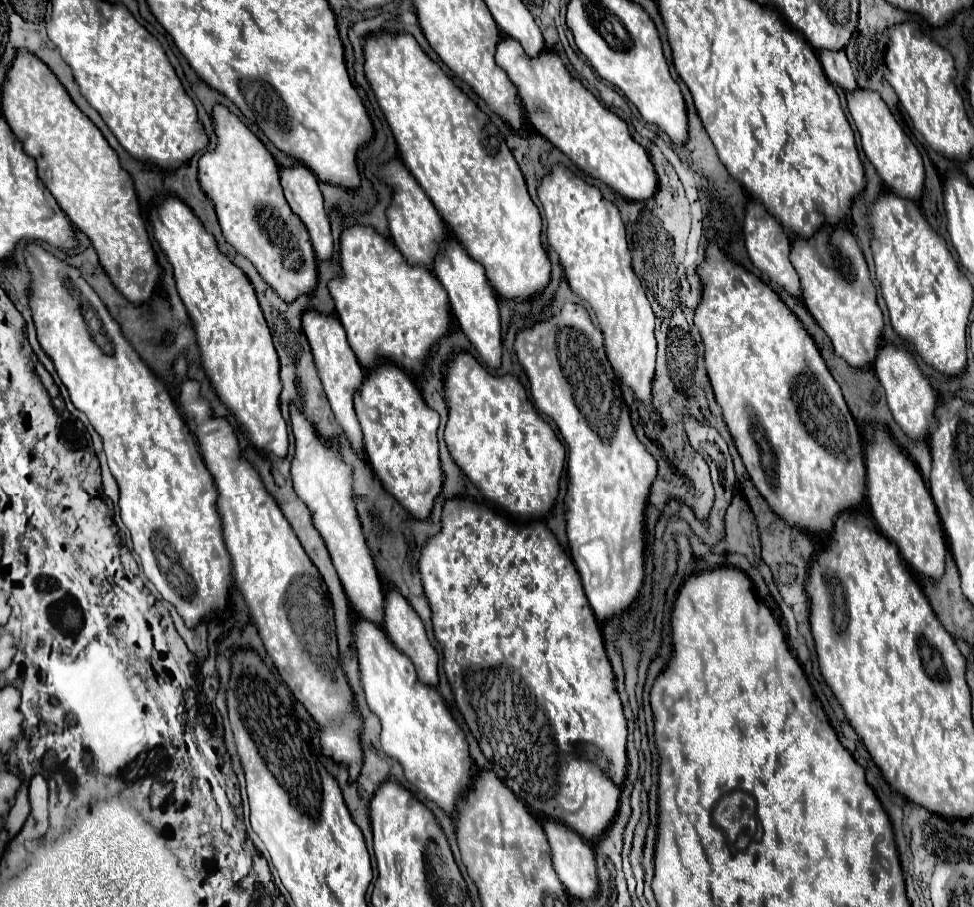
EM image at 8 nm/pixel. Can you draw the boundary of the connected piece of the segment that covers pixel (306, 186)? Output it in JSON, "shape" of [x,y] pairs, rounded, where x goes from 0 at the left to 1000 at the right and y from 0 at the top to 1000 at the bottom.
{"shape":[[[293,185],[289,187],[289,205],[299,232],[317,254],[325,284],[338,287],[342,280],[342,262],[323,192],[319,187]]]}

